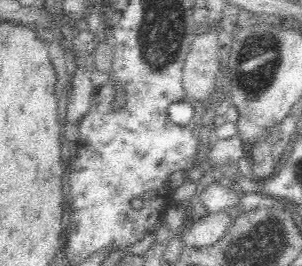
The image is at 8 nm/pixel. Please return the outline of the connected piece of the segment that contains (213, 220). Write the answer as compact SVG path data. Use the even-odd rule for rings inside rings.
M222 209L194 219L190 228L180 235L180 239L188 246L210 246L224 236L233 223L234 214L235 210Z

